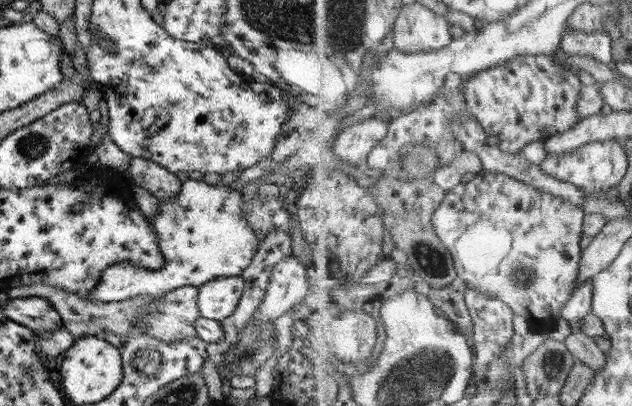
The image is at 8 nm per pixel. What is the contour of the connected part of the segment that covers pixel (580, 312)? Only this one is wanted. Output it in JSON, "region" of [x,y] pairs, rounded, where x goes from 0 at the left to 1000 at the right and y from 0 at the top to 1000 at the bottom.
{"region":[[[935,687],[910,712],[905,734],[888,764],[886,778],[897,791],[903,818],[915,823],[922,818],[919,788],[938,768],[938,695]]]}

